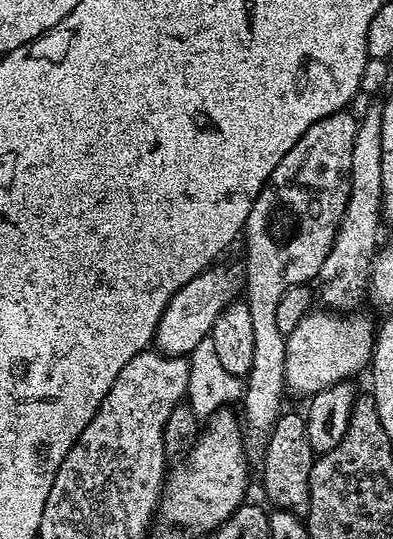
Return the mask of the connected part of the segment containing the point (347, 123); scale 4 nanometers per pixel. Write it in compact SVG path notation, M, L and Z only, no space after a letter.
M349 109L338 110L335 114L324 116L324 120L316 120L316 124L312 124L312 128L308 128L308 132L304 132L304 136L300 136L300 140L296 140L296 144L292 144L292 148L288 152L288 156L284 156L284 160L280 160L280 164L276 164L276 168L272 172L270 179L266 181L266 187L259 192L256 200L252 204L252 212L248 212L248 220L244 227L244 239L246 238L246 278L244 274L244 300L248 304L248 313L252 315L252 368L244 376L244 393L240 399L240 418L244 423L244 438L248 443L248 458L251 463L261 463L262 457L266 455L266 441L270 439L272 428L276 424L279 414L283 413L282 394L286 389L286 334L284 326L278 323L278 305L282 302L282 297L289 292L293 286L298 286L301 282L306 282L309 278L317 279L321 272L321 265L324 264L325 257L328 256L329 250L333 246L334 237L337 234L337 228L341 224L341 218L344 216L345 205L348 204L349 196L349 180L352 172L352 146L353 140L356 139L356 132L359 125L359 119L355 117Z

